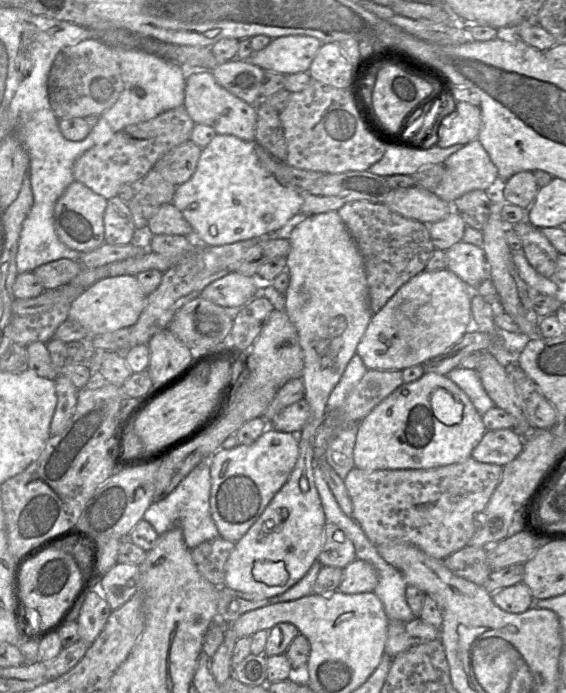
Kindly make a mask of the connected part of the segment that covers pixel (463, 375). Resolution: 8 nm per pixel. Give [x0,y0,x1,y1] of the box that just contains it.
[447,367,495,416]

